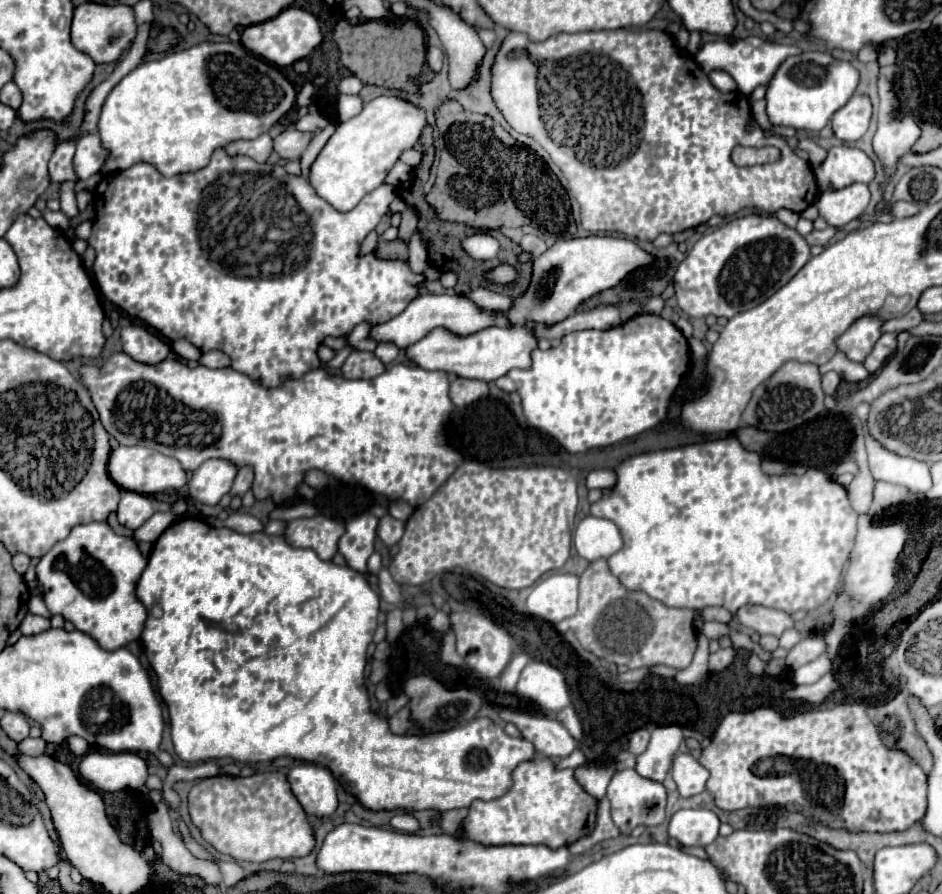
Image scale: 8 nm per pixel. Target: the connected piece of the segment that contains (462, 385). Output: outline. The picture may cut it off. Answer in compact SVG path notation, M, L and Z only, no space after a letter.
M456 379L450 385L450 401L456 407L466 407L488 395L488 383L478 379Z

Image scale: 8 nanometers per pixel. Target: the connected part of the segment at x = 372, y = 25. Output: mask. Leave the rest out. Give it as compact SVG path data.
M374 19L360 25L350 25L348 21L338 21L334 27L334 41L340 47L342 63L366 85L380 85L386 89L398 89L404 93L418 93L414 83L416 71L420 71L420 61L424 63L426 39L424 29L414 19Z

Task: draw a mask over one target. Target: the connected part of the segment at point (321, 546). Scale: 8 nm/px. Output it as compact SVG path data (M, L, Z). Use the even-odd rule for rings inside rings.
M316 515L316 517L310 517L310 519L308 517L294 519L294 521L288 521L286 527L284 527L284 541L292 547L308 547L308 549L316 551L320 559L330 561L338 553L338 541L344 535L344 529L346 529L344 523L328 519L324 515Z

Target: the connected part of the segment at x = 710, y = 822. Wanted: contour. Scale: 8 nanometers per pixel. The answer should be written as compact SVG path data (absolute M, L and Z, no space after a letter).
M680 809L672 815L668 835L684 847L706 847L718 837L718 815L710 809Z

